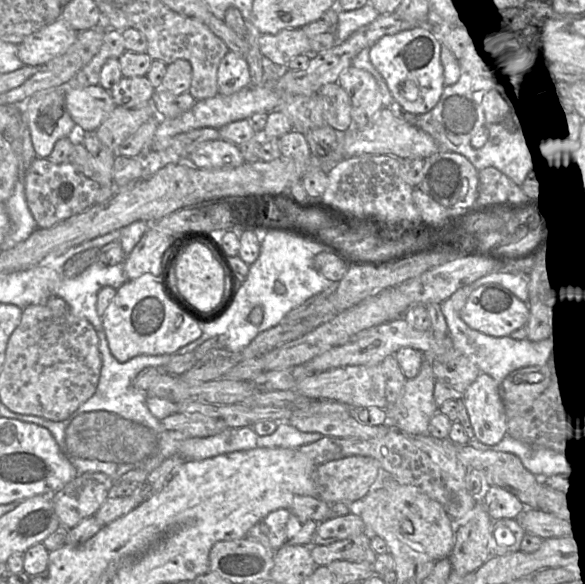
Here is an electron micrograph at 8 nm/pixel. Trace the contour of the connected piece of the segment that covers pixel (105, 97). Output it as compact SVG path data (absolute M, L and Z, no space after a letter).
M100 85L64 87L65 105L71 118L79 127L78 135L97 131L102 122L115 109L110 92Z

